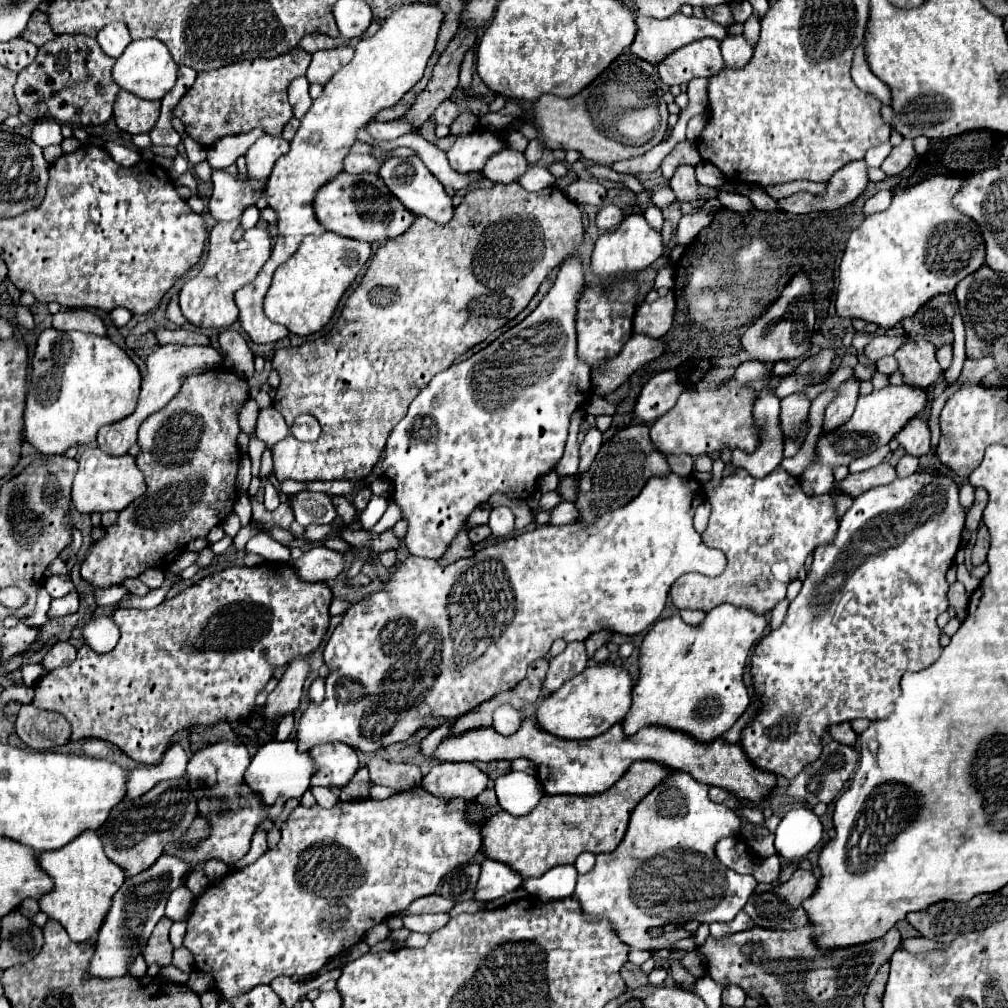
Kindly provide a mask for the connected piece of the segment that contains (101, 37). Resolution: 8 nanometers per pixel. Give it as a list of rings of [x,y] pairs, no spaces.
[[[121,21],[105,25],[97,33],[97,43],[109,57],[119,57],[123,53],[123,49],[131,43],[131,35],[127,31],[127,25]]]

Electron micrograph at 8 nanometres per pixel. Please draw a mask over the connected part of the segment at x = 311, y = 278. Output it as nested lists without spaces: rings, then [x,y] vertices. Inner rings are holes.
[[[325,231],[319,237],[305,237],[291,259],[275,271],[273,283],[265,295],[265,315],[297,335],[321,331],[329,323],[345,289],[355,281],[357,273],[367,263],[369,255],[369,243],[347,239],[331,231]]]

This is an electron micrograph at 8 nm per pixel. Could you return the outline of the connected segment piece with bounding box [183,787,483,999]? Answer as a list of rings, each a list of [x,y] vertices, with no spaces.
[[[415,787],[409,791],[401,791],[401,793],[393,793],[389,799],[385,801],[375,801],[375,799],[365,799],[365,801],[357,801],[357,803],[337,803],[331,809],[323,809],[319,805],[313,807],[303,807],[299,805],[283,823],[281,827],[281,841],[277,843],[277,847],[269,849],[267,853],[263,853],[253,865],[243,867],[239,871],[229,873],[225,879],[211,883],[205,893],[197,899],[197,909],[193,905],[193,911],[187,919],[187,935],[183,945],[193,953],[195,957],[195,969],[197,971],[209,971],[215,977],[215,987],[229,999],[241,993],[247,993],[251,987],[261,985],[261,983],[271,983],[275,977],[279,975],[289,975],[289,977],[305,977],[311,973],[317,973],[331,957],[347,953],[355,943],[359,943],[363,939],[363,933],[375,925],[379,925],[381,921],[385,921],[391,915],[397,915],[401,909],[409,907],[411,901],[423,897],[423,895],[431,895],[437,891],[441,879],[453,871],[455,867],[471,861],[471,857],[483,847],[483,839],[481,839],[481,825],[469,821],[467,811],[455,811],[449,809],[449,799],[441,799],[439,795],[431,795],[429,791],[423,791],[423,787]]]

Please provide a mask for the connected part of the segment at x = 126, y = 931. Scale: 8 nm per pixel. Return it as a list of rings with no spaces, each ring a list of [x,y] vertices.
[[[161,855],[157,859],[157,863],[151,865],[147,871],[125,879],[121,889],[115,893],[109,913],[99,929],[97,951],[95,951],[95,957],[91,959],[91,967],[89,967],[91,975],[117,977],[127,971],[129,957],[131,955],[137,957],[143,951],[145,941],[151,935],[155,923],[163,917],[169,893],[185,883],[189,871],[191,871],[191,865],[187,865],[185,861],[181,861],[173,855]]]

